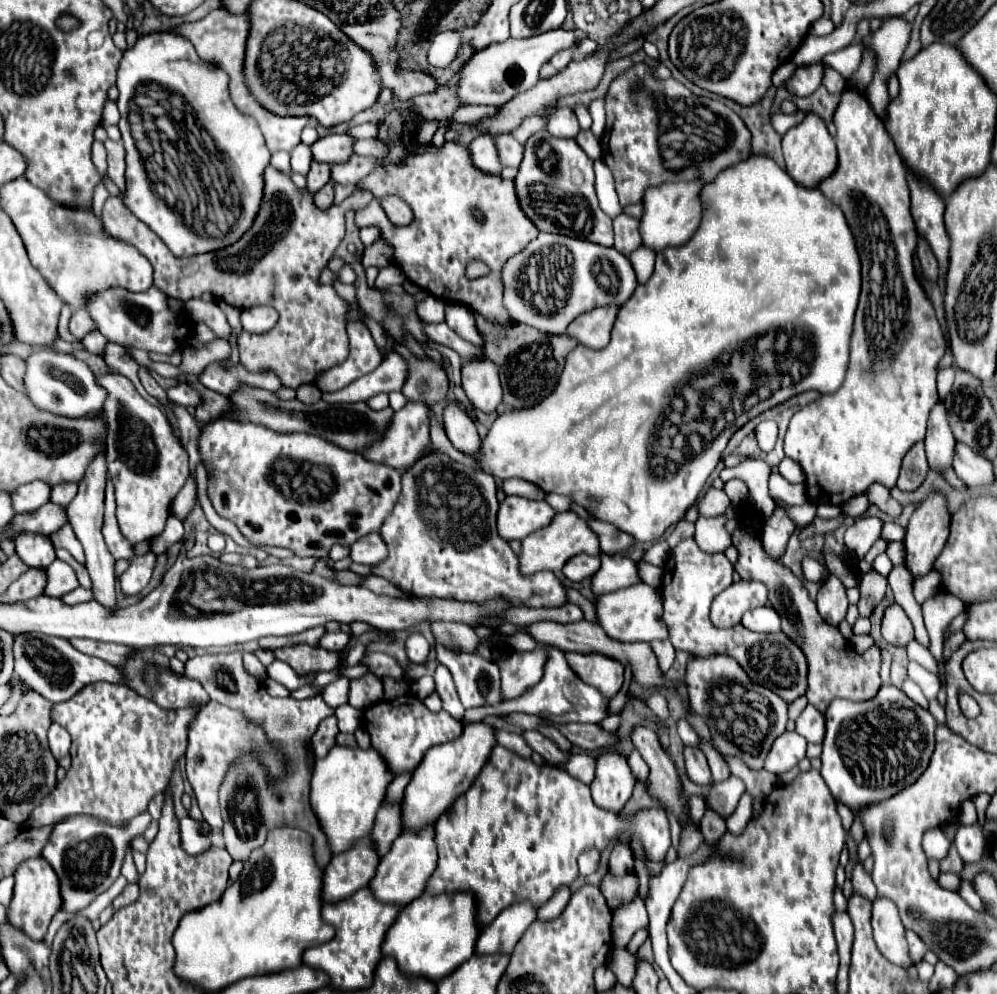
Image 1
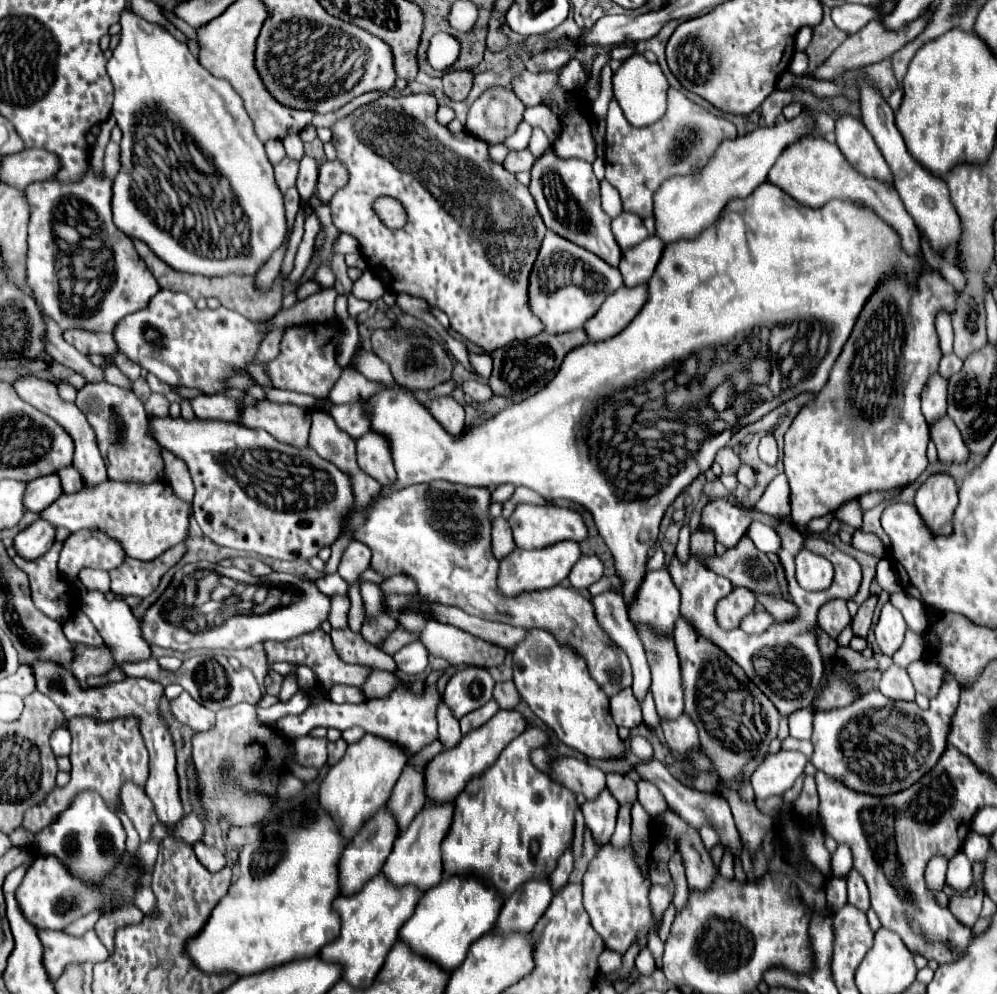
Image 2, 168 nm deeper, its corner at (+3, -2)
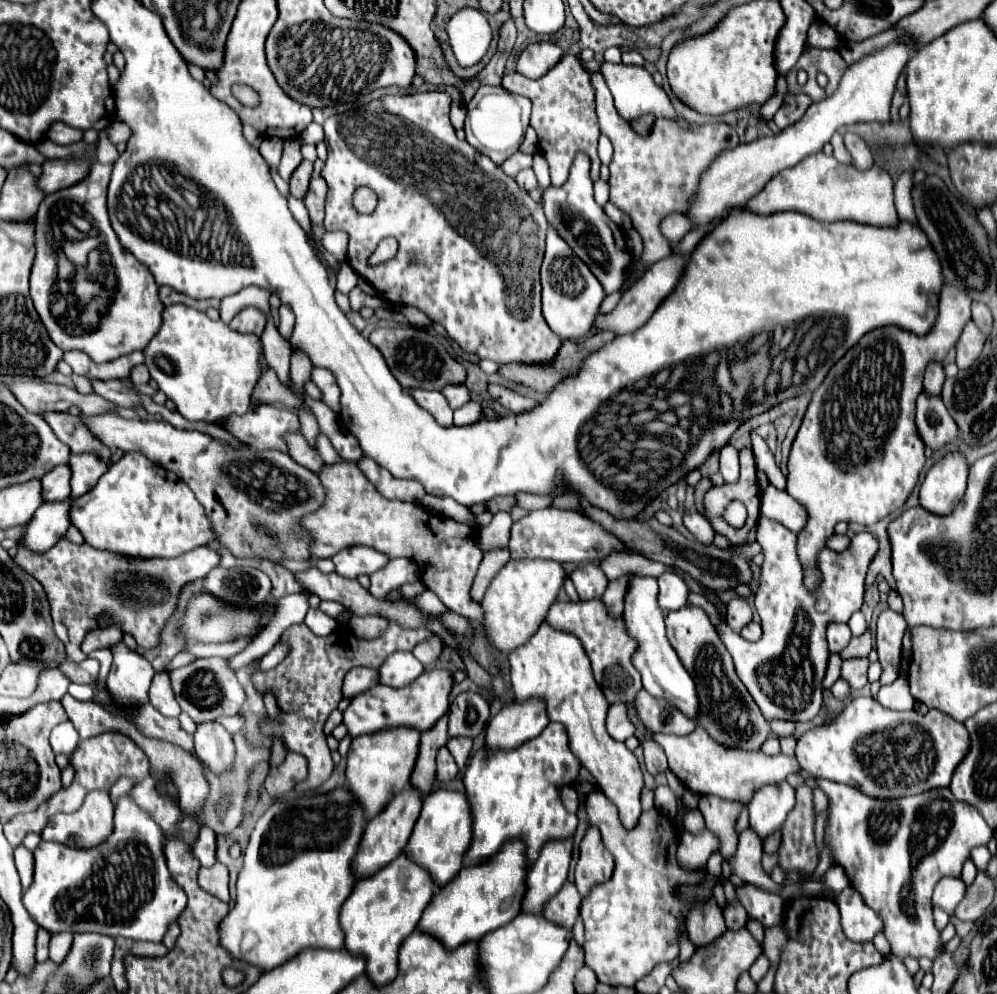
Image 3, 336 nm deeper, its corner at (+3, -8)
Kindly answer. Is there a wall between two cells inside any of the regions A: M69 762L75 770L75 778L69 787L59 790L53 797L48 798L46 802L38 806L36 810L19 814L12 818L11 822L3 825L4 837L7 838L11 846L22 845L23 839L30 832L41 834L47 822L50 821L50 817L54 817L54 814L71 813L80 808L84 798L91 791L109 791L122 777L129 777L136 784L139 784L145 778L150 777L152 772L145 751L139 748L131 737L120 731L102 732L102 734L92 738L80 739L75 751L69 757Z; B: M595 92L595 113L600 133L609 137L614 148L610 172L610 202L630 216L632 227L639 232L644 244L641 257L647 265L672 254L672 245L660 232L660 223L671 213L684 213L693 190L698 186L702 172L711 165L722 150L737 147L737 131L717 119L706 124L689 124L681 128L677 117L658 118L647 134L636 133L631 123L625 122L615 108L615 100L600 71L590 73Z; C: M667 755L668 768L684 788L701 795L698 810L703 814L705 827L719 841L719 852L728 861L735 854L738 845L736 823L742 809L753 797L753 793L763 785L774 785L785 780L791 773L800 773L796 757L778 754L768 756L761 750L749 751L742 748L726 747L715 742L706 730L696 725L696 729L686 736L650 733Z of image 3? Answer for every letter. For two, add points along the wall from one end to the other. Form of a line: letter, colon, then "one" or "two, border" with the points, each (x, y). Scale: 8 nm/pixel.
A: one
B: one
C: two, border (701, 795), (714, 794), (727, 799), (737, 799), (744, 806)

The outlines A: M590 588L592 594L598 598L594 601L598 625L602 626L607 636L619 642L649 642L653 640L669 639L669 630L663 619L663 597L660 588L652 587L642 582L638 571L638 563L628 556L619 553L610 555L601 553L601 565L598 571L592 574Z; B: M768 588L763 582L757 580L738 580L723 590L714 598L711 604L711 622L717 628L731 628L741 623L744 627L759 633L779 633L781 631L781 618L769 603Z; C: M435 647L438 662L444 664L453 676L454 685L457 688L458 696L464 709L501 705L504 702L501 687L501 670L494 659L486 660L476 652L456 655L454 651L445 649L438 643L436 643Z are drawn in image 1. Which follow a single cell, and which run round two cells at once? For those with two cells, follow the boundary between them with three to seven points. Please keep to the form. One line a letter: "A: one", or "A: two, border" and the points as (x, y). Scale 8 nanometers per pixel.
A: two, border (641, 582), (613, 589), (597, 596)
B: two, border (769, 603), (748, 610), (741, 617), (741, 622)
C: one

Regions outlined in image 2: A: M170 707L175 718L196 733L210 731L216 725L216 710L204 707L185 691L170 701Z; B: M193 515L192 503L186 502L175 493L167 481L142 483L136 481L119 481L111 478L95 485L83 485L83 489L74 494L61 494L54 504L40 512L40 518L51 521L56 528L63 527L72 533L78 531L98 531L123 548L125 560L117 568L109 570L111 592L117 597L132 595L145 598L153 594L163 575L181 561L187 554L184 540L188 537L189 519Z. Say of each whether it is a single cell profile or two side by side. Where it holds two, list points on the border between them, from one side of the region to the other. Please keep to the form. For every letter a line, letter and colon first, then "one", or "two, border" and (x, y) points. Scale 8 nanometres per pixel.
A: one
B: two, border (183, 543), (179, 542), (149, 560), (126, 557)

